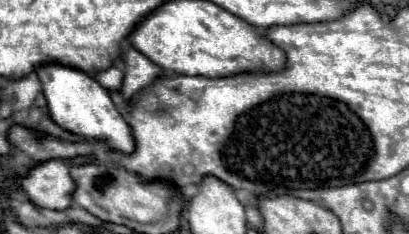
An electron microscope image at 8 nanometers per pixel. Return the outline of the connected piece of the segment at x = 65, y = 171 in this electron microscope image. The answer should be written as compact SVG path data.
M62 159L46 161L34 167L24 179L22 189L26 197L38 207L64 211L72 205L74 179L70 177L70 163Z

